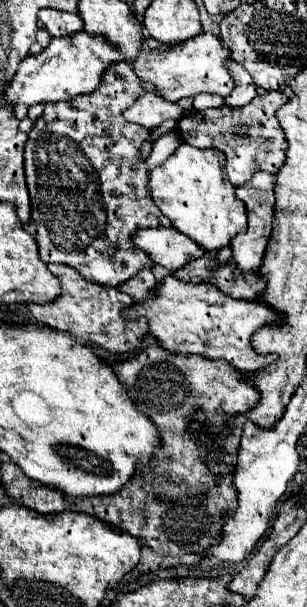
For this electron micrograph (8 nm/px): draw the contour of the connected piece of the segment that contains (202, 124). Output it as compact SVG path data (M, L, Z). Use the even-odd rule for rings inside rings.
M267 91L265 95L257 95L249 105L245 107L219 107L219 109L205 109L205 111L189 111L189 115L183 115L177 121L177 133L181 139L189 145L195 147L215 147L221 149L227 157L227 175L233 185L241 185L255 171L267 171L267 173L277 173L285 161L285 151L287 151L287 141L283 137L281 125L275 119L275 111L285 105L289 97L281 91ZM247 125L249 133L247 135L235 135L235 127Z

